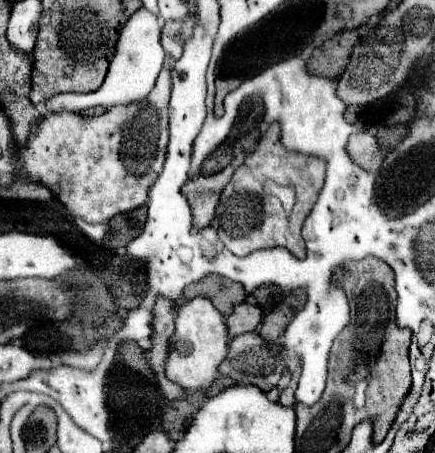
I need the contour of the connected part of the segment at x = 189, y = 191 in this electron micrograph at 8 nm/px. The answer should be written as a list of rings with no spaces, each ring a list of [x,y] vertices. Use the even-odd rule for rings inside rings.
[[[239,153],[231,161],[231,165],[227,165],[223,171],[209,175],[209,179],[199,177],[197,181],[189,181],[183,187],[183,193],[189,199],[191,209],[193,209],[195,229],[203,229],[203,227],[207,227],[211,223],[211,219],[215,217],[215,207],[219,203],[221,191],[231,181],[231,175],[243,163],[243,159],[245,159],[245,153]]]

